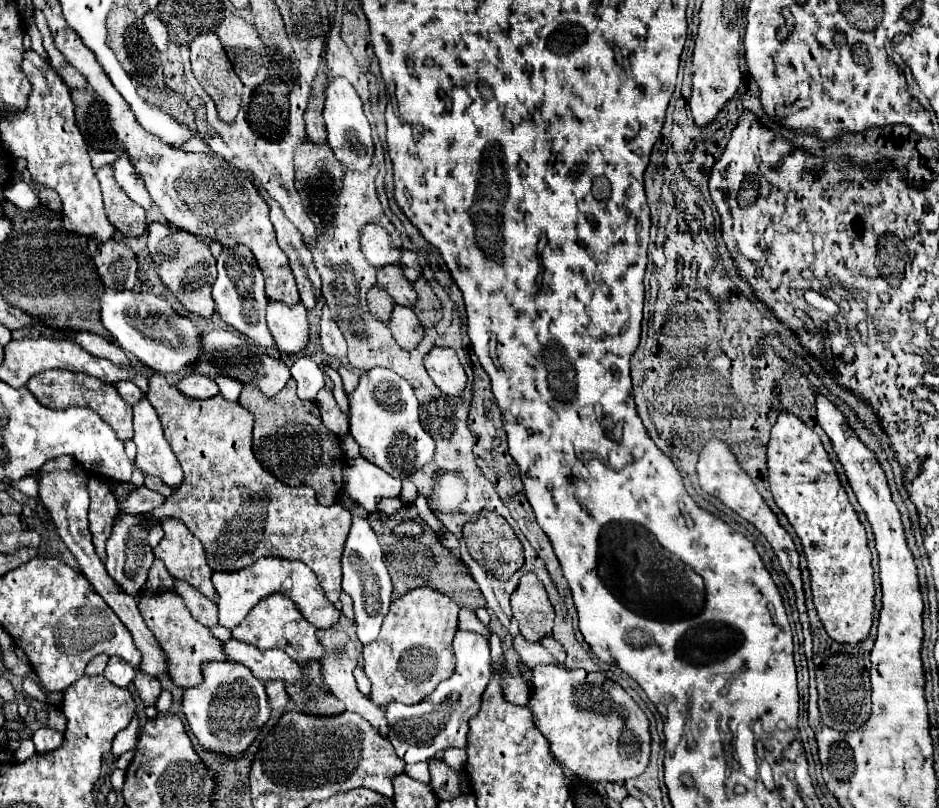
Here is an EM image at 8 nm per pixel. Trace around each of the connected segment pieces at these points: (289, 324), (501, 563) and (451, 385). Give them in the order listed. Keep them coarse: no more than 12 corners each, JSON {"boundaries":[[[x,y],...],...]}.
{"boundaries":[[[270,302],[266,322],[280,352],[308,344],[302,302]],[[490,512],[464,526],[470,556],[510,580],[524,552],[510,524]],[[434,346],[424,356],[432,382],[460,396],[466,372],[452,348]]]}

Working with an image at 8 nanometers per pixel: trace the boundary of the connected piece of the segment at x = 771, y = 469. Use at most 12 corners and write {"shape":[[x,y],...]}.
{"shape":[[780,414],[766,456],[834,642],[870,634],[864,526],[812,426]]}

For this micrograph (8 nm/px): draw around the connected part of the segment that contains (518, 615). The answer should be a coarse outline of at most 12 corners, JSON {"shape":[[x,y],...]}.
{"shape":[[532,572],[510,602],[520,634],[540,642],[552,634],[554,608]]}

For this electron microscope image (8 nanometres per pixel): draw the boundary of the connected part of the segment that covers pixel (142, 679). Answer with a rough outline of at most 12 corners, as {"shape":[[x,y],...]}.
{"shape":[[138,670],[133,683],[145,706],[162,691],[157,678]]}

